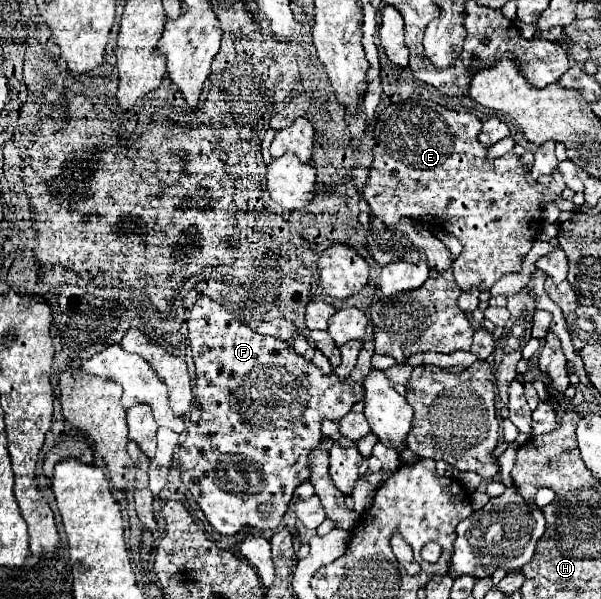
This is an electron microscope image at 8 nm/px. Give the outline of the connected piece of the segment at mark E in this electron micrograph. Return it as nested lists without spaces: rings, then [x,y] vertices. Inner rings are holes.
[[[383,91],[383,93],[381,93],[381,101],[379,101],[379,107],[377,107],[377,111],[375,111],[375,119],[369,123],[369,127],[367,127],[369,131],[365,131],[365,133],[369,133],[369,135],[373,137],[375,145],[373,145],[373,149],[371,149],[371,151],[373,151],[373,163],[371,163],[369,179],[367,179],[363,189],[363,198],[368,203],[371,213],[373,213],[375,217],[383,219],[387,227],[395,225],[401,217],[427,219],[427,221],[443,223],[445,231],[453,233],[453,235],[461,241],[461,245],[463,245],[463,253],[457,257],[457,261],[453,261],[453,275],[455,275],[457,285],[459,285],[463,291],[469,291],[471,287],[477,287],[479,291],[483,291],[483,289],[493,287],[493,283],[495,283],[501,275],[505,275],[505,273],[519,273],[519,271],[521,271],[521,263],[523,263],[525,255],[529,253],[533,241],[537,239],[537,231],[539,231],[539,225],[541,225],[541,221],[543,221],[543,219],[541,219],[541,211],[543,211],[543,205],[545,205],[545,203],[554,201],[560,211],[574,211],[576,206],[572,201],[564,200],[561,197],[566,185],[563,183],[563,177],[561,177],[559,169],[555,169],[549,177],[545,177],[543,183],[531,185],[531,183],[527,183],[527,179],[525,179],[525,169],[527,169],[527,165],[521,161],[521,155],[509,151],[509,157],[487,159],[487,147],[483,147],[483,145],[479,143],[479,139],[477,139],[479,133],[481,133],[481,121],[479,121],[479,117],[477,117],[473,111],[467,111],[467,109],[463,109],[463,111],[451,109],[447,101],[449,101],[449,97],[441,95],[439,91]]]

